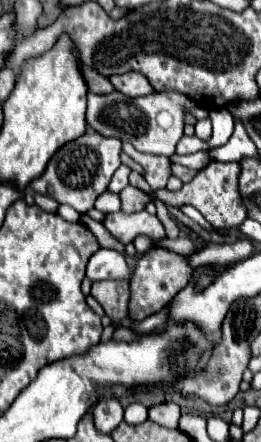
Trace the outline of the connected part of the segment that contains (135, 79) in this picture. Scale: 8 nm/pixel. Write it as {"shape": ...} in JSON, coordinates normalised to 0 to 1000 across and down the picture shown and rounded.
{"shape":[[[483,163],[483,167],[460,167],[460,172],[429,172],[421,186],[452,208],[506,217],[506,222],[559,217],[559,213],[590,208],[582,195],[567,190],[567,181],[536,163]]]}

